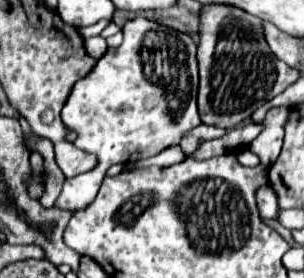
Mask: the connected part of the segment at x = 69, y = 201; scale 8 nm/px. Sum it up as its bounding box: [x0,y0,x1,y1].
[56,17,202,213]

